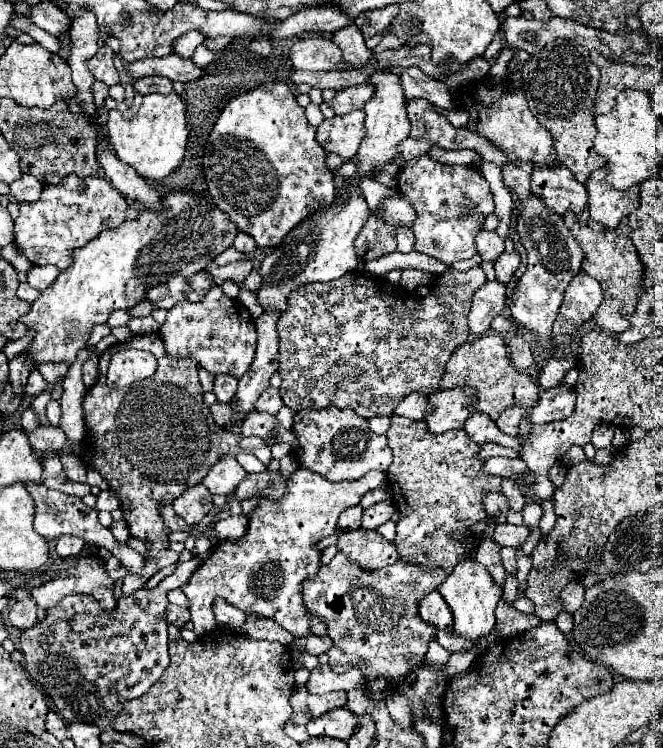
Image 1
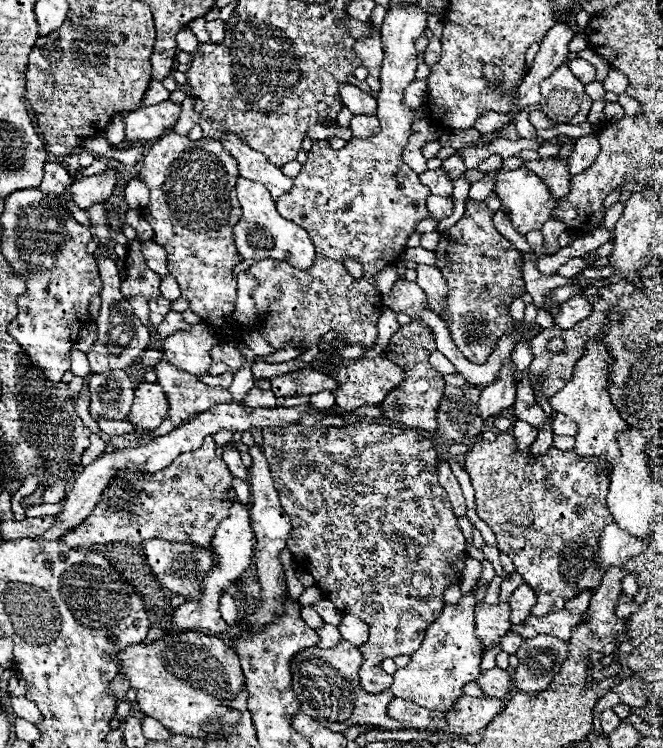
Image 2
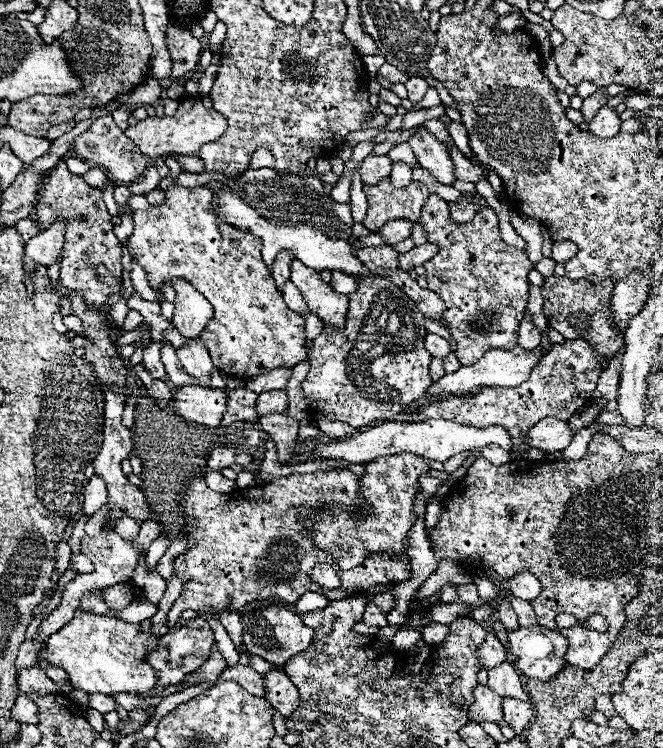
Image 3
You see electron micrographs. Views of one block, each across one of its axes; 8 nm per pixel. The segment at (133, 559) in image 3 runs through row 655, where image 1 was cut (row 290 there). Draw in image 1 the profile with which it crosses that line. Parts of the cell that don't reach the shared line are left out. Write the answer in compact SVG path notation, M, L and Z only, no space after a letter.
M22 282L22 284L18 286L18 298L20 298L20 300L26 300L26 302L32 304L38 296L40 296L40 292L34 290L34 288L30 288L26 282Z

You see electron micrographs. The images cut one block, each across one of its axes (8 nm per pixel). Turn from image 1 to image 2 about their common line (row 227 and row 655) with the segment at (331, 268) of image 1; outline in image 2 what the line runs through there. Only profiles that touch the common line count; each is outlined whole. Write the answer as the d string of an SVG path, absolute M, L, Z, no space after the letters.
M342 640L336 648L308 648L292 660L292 686L302 702L302 712L310 714L322 726L334 732L344 732L356 724L374 724L389 731L400 730L402 726L386 716L386 706L394 698L390 690L382 694L366 694L358 682L358 670L362 666L362 654L356 646Z

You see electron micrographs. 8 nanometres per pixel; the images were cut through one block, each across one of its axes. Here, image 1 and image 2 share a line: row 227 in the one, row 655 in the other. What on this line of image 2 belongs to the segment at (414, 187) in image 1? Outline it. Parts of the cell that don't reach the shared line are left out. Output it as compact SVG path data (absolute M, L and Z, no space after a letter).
M470 590L460 598L458 604L446 606L434 624L426 630L426 636L420 648L412 654L406 668L396 670L390 690L396 698L406 698L418 706L448 712L454 706L454 700L462 696L462 686L476 680L480 674L482 660L482 642L476 638L474 622L476 590Z

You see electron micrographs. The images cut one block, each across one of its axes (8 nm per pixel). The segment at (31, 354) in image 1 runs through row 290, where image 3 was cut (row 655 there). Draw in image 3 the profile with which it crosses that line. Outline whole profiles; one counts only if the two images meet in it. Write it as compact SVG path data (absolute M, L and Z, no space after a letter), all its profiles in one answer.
M78 608L74 618L46 640L44 658L50 666L66 670L72 686L88 694L140 694L156 686L156 672L148 666L148 662L144 662L144 658L150 654L150 650L154 650L158 638L154 638L152 632L140 632L138 628L138 624L84 612Z

